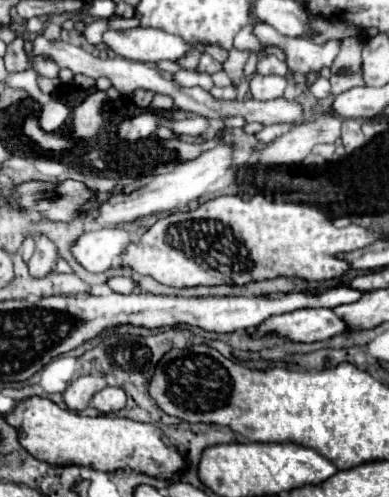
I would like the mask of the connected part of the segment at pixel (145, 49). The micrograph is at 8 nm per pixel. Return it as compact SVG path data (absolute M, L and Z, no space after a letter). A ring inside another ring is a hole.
M157 28L105 30L103 44L121 58L145 64L155 64L159 60L175 62L191 50L191 46L181 42L181 38Z

